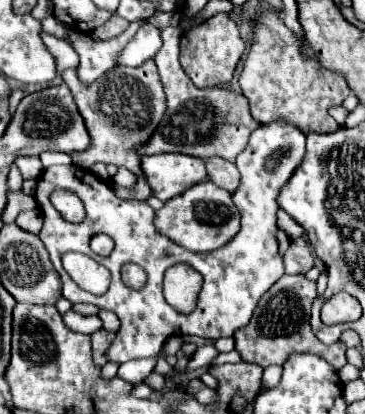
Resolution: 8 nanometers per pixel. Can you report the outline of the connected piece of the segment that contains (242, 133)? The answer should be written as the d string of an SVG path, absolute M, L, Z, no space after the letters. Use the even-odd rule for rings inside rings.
M179 26L161 30L163 48L155 56L155 64L167 94L167 110L155 134L151 134L143 146L137 146L137 154L179 152L195 158L221 156L229 162L235 162L239 152L245 148L245 140L249 140L249 134L259 126L259 122L251 118L249 104L243 94L235 94L225 88L201 90L191 82L191 78L187 78L179 61L182 34L183 30Z

